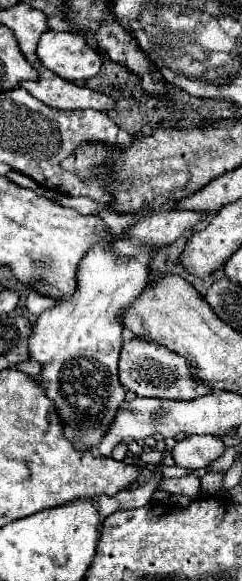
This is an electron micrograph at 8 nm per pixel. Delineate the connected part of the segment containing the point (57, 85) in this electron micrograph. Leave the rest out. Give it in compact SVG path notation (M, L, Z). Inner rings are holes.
M35 63L35 69L39 71L37 81L25 81L23 87L43 101L47 107L55 109L67 109L67 111L77 111L77 109L99 109L99 111L111 111L115 109L115 99L107 97L103 93L91 91L85 85L79 83L69 83L61 79L59 75L47 71L41 63Z

